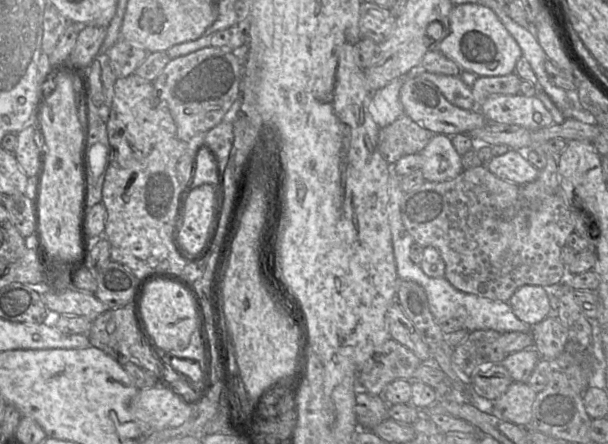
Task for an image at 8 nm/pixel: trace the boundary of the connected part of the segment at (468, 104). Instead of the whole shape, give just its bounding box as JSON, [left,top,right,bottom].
[413,66,479,110]

